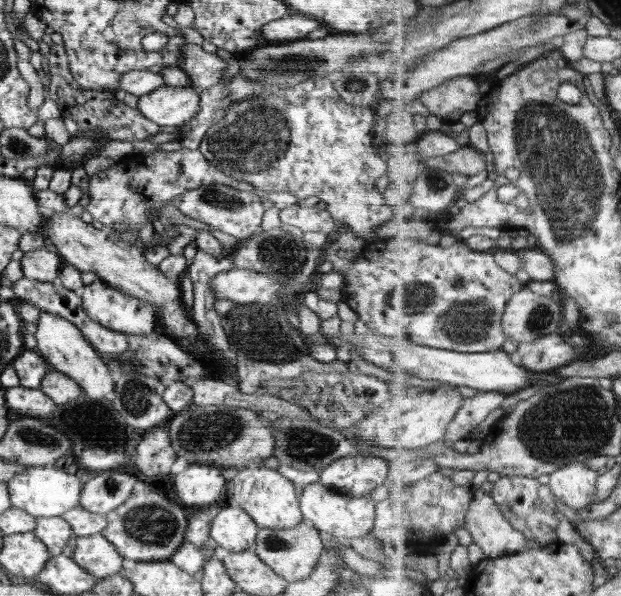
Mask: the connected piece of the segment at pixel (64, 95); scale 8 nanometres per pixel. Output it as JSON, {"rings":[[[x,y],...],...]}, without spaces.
{"rings":[[[50,45],[48,51],[48,65],[50,66],[50,84],[46,97],[56,103],[63,118],[71,118],[77,123],[77,134],[88,131],[101,131],[106,140],[140,141],[157,134],[161,126],[150,121],[137,108],[126,105],[122,99],[113,96],[106,90],[94,92],[78,85],[70,71],[68,53],[63,45]]]}

